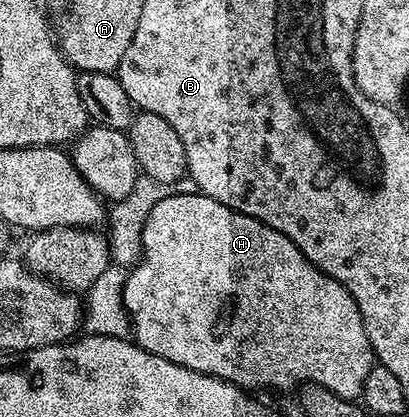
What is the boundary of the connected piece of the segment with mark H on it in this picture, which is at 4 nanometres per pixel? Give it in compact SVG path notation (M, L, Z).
M198 191L191 193L171 194L167 198L163 198L161 202L156 203L155 208L148 215L146 225L142 230L142 254L141 259L128 269L125 277L125 285L122 288L122 302L125 303L126 313L129 315L129 320L132 324L131 336L132 339L142 348L151 354L159 354L159 358L167 358L167 362L175 362L179 366L183 366L187 370L195 370L199 374L207 374L214 376L220 380L231 382L235 386L246 390L257 390L253 388L293 388L304 386L308 383L318 384L327 390L331 390L335 394L339 394L339 398L344 400L356 401L360 397L363 390L363 382L367 382L367 374L371 374L375 363L373 347L367 338L367 330L363 330L363 318L359 314L359 306L355 306L355 298L351 298L351 294L347 294L347 290L339 282L335 282L335 278L331 278L327 274L323 274L323 270L319 270L311 263L305 255L299 250L299 246L295 246L295 242L291 242L291 238L287 238L283 234L279 234L279 230L275 230L271 226L267 226L263 222L259 222L255 218L251 218L247 214L239 214L231 206L223 206L223 202L215 202L215 198L203 196Z

